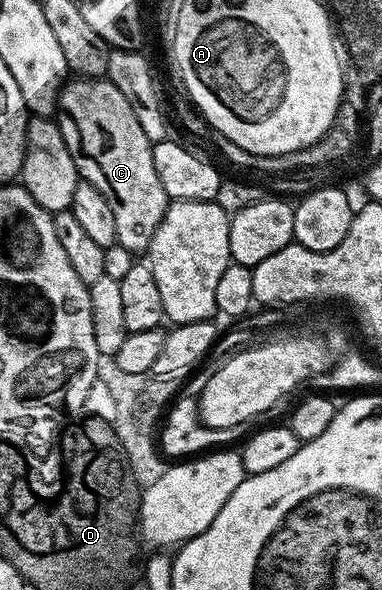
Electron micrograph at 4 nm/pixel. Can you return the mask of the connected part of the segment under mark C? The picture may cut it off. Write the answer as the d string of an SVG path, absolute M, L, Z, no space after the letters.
M73 78L62 87L57 96L55 119L63 134L63 142L67 142L67 150L71 150L78 177L84 183L95 186L95 190L99 190L99 194L107 198L107 206L111 206L111 214L115 214L117 243L134 254L148 253L151 238L155 238L155 230L165 213L167 197L163 182L159 182L159 174L155 174L153 144L147 134L143 134L143 126L139 126L135 110L131 110L127 98L123 98L123 94L119 94L119 90L107 78Z

